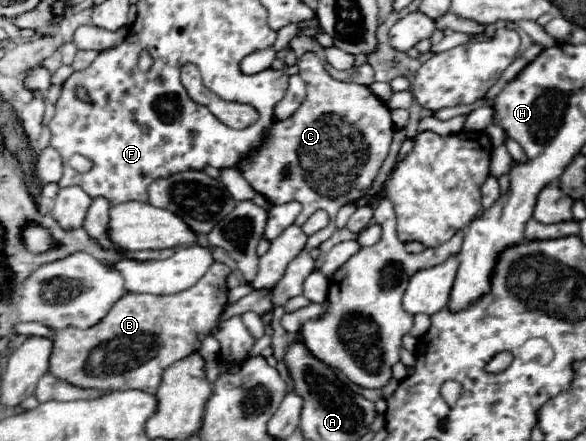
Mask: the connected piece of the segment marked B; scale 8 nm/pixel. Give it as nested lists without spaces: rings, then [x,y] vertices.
[[[213,262],[205,276],[191,288],[171,294],[171,296],[153,296],[153,294],[125,294],[119,298],[113,308],[107,312],[107,316],[97,322],[91,328],[65,328],[55,332],[55,346],[51,354],[51,368],[49,372],[65,380],[77,388],[95,388],[95,390],[145,390],[155,394],[161,382],[163,372],[177,360],[197,352],[201,348],[201,342],[211,334],[211,330],[217,326],[221,312],[227,306],[227,276],[231,268]]]

